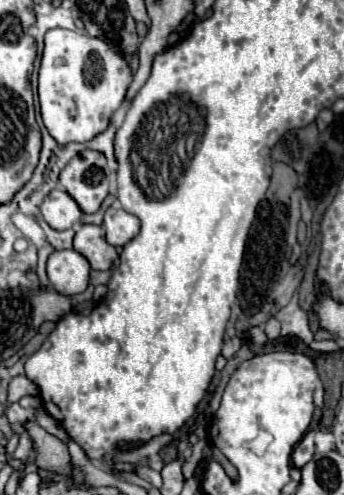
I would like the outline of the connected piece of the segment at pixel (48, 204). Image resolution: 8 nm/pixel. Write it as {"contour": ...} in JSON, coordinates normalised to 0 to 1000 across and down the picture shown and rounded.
{"contour":[[[163,376],[122,408],[116,432],[157,465],[198,465],[215,457],[215,448],[233,444],[238,424],[227,424],[227,412],[180,384],[180,376]]]}

